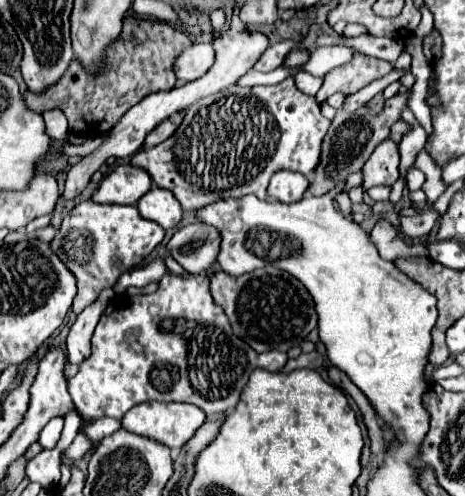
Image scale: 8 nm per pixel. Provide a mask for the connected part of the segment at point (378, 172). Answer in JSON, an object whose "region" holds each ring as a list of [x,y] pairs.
{"region":[[[387,139],[383,141],[373,155],[367,159],[363,169],[363,189],[373,185],[393,185],[399,179],[399,149],[397,145]]]}

